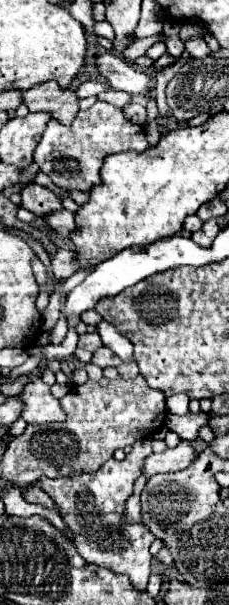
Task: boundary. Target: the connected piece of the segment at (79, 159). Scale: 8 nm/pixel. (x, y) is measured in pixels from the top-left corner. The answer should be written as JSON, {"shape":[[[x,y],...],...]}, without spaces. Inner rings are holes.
{"shape":[[[97,101],[91,109],[79,111],[71,125],[61,125],[59,121],[51,119],[35,149],[35,163],[45,175],[51,177],[51,181],[57,187],[65,191],[71,191],[71,189],[87,191],[89,185],[95,185],[97,181],[101,181],[99,171],[107,155],[129,151],[129,149],[145,151],[147,147],[149,143],[145,139],[145,131],[141,125],[135,125],[129,119],[125,119],[119,107]]]}

